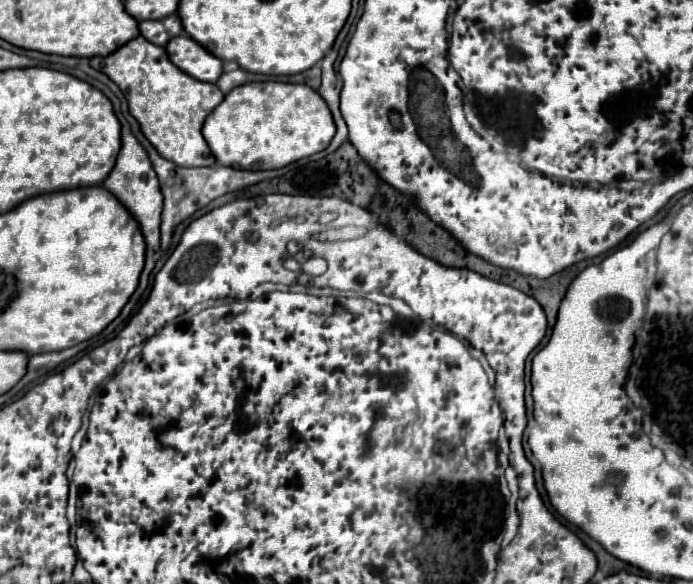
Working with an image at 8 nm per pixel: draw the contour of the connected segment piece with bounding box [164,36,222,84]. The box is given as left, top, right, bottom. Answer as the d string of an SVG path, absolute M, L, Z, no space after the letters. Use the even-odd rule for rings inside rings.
M190 36L172 38L164 46L170 62L184 70L188 76L200 82L216 82L222 74L222 60L214 58L208 50L202 50Z

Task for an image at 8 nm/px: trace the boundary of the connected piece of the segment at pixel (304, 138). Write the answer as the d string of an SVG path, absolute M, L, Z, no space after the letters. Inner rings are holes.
M252 82L234 88L204 120L202 134L216 160L230 168L274 170L328 148L336 132L324 98L306 84Z

